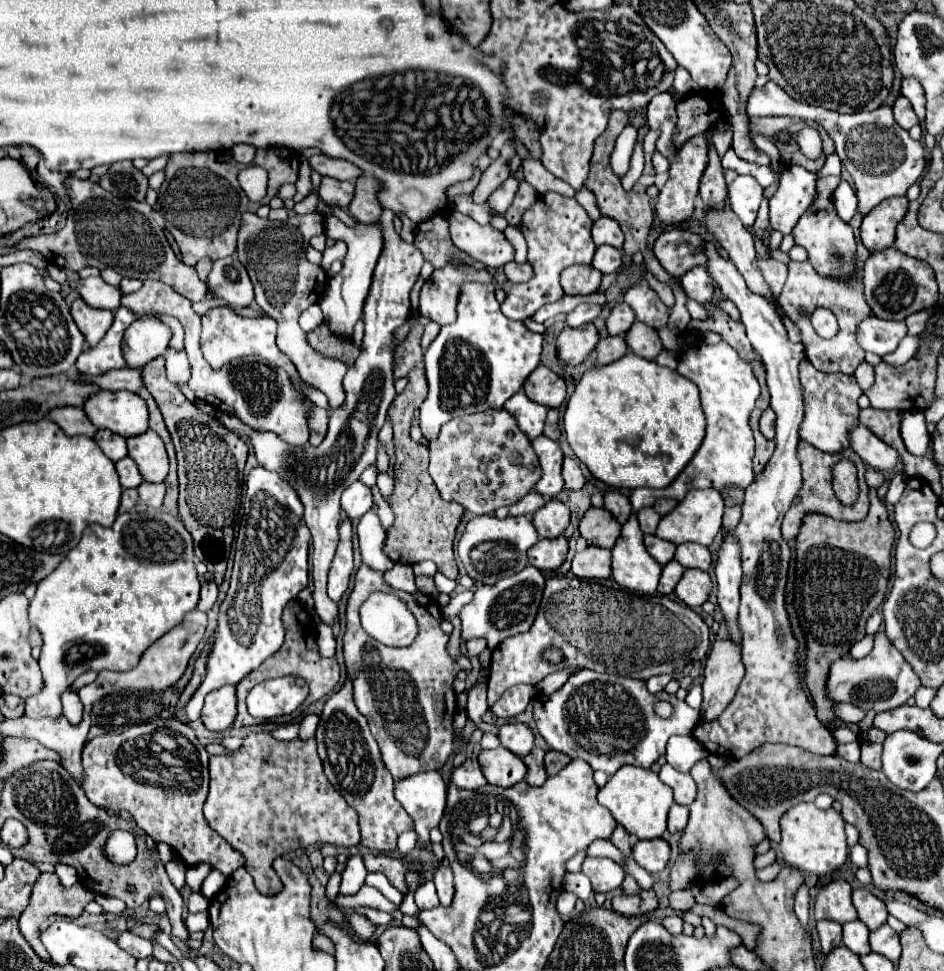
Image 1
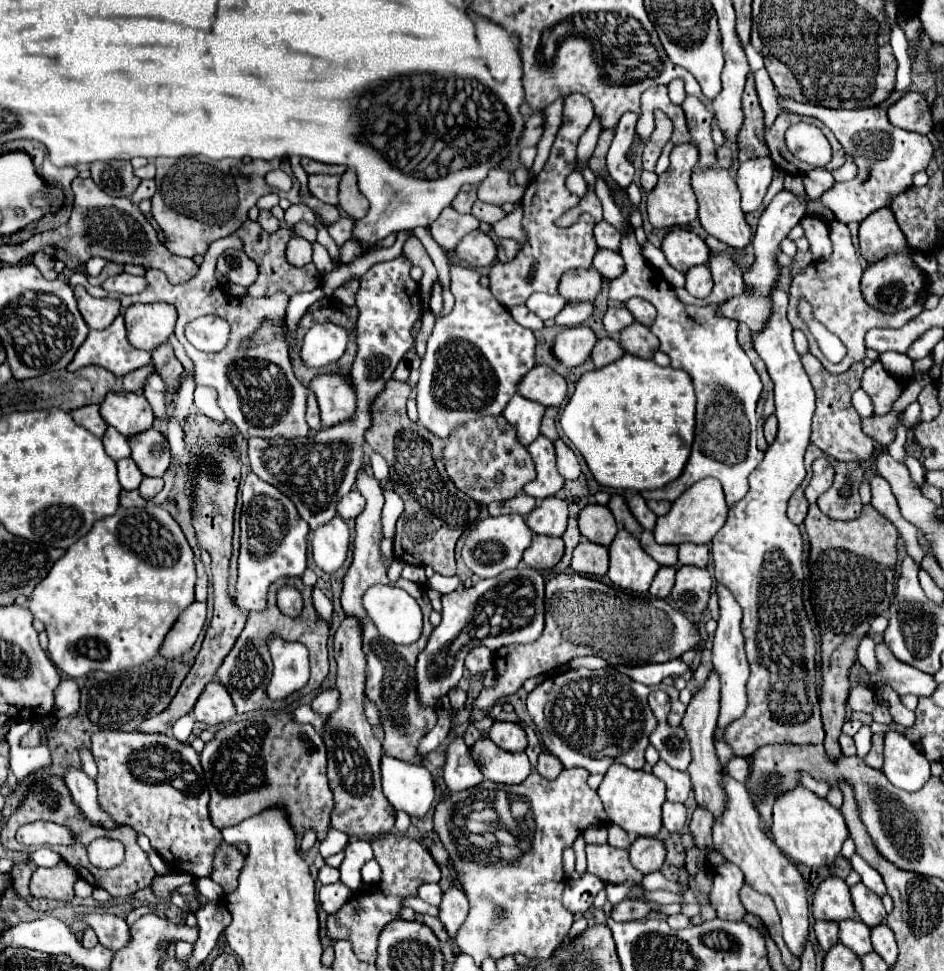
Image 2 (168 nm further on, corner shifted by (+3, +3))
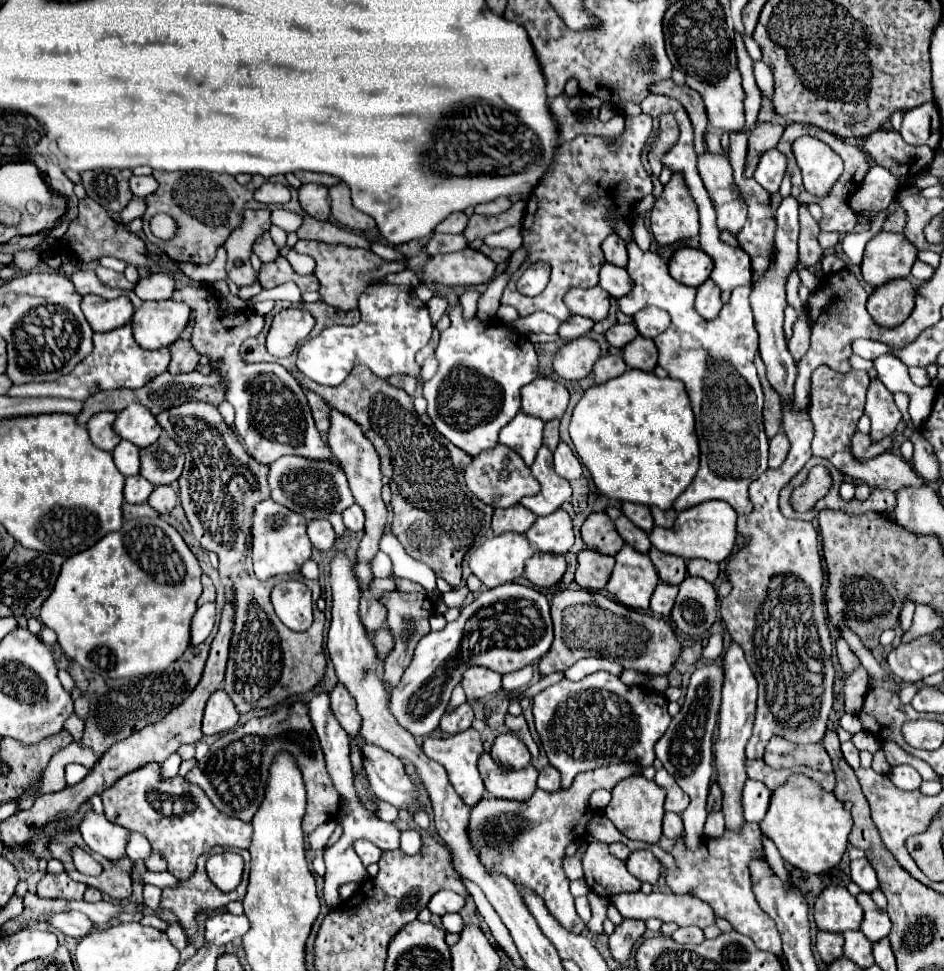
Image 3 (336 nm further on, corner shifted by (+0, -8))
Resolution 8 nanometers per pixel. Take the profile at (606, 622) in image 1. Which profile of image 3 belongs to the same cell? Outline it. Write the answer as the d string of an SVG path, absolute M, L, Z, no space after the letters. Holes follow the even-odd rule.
M567 588L557 592L551 600L551 616L555 622L555 640L551 644L551 650L539 660L541 676L563 672L577 660L591 656L617 660L623 668L631 668L637 672L667 676L673 670L675 662L681 658L681 642L669 622L643 610L627 608L599 592L583 588Z

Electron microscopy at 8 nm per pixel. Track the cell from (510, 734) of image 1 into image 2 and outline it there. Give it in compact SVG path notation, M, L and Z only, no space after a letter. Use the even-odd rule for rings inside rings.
M494 721L488 735L500 749L504 751L524 751L526 749L526 733L520 723Z

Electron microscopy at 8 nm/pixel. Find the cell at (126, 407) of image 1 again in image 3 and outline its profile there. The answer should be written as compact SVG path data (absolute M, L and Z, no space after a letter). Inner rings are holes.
M129 404L123 412L119 412L113 430L139 448L153 444L161 436L161 428L155 416L147 412L147 408L143 408L141 404Z

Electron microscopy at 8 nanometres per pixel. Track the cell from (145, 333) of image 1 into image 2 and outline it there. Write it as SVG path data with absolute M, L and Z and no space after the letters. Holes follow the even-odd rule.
M140 303L128 307L124 311L124 319L128 329L128 341L136 349L154 351L174 333L176 309L172 309L172 305L168 303Z

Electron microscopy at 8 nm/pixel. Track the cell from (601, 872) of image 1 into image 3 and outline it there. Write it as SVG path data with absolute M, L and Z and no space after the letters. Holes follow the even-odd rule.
M591 842L583 856L587 886L599 896L615 896L621 892L639 892L641 882L629 874L623 860L611 856L607 844Z

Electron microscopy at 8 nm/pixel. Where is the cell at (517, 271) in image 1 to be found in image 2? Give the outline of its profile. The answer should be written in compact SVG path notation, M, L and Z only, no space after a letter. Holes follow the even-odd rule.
M490 231L488 235L490 235L492 241L496 243L496 249L498 249L498 261L500 261L500 263L508 263L508 261L512 261L512 259L518 255L520 247L518 247L516 241L512 241L512 239L500 239L494 231Z

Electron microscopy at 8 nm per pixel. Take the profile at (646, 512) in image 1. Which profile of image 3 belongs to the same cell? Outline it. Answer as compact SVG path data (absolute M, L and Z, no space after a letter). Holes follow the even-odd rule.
M623 502L621 506L621 512L635 524L639 526L641 530L645 530L647 534L651 532L653 528L653 516L651 516L651 510L643 504L633 504L633 502Z

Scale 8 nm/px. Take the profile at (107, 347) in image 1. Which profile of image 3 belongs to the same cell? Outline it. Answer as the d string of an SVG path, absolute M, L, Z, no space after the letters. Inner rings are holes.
M121 326L105 334L93 334L93 352L87 356L87 360L81 360L73 372L67 376L61 376L59 380L47 382L47 384L21 384L21 386L11 386L7 396L19 396L19 398L41 398L41 396L57 396L57 398L75 398L83 400L97 390L113 390L113 388L141 388L147 384L151 378L167 370L169 364L169 350L143 350L131 332L131 326Z

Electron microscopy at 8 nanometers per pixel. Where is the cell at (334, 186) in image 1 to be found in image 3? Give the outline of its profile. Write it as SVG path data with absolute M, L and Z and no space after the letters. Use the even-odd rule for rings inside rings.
M303 184L299 188L299 202L309 216L317 220L329 220L331 204L329 204L329 188L319 184Z

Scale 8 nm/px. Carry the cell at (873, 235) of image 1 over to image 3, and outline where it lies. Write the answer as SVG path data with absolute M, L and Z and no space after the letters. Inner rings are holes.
M879 232L865 246L861 274L871 286L879 286L887 280L909 276L915 260L917 248L905 236Z

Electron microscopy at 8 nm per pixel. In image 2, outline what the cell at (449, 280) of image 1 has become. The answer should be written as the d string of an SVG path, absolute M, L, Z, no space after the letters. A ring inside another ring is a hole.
M436 281L434 289L432 289L432 297L430 297L430 309L434 315L438 315L442 311L442 285Z

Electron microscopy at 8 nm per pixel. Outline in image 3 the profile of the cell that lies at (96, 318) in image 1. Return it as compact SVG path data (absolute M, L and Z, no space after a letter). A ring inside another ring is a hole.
M83 296L81 310L91 324L93 332L111 332L129 324L133 316L133 304L121 296L117 300L103 300L99 296Z

